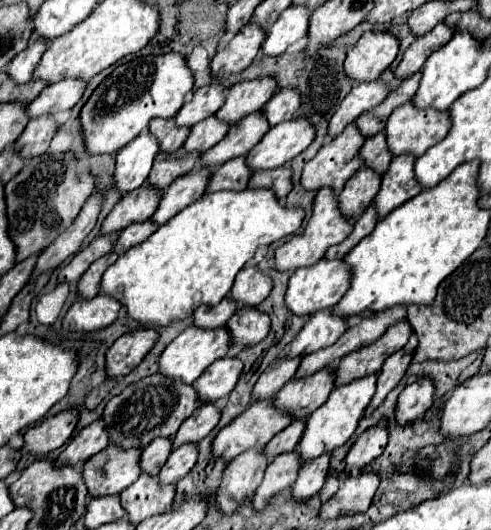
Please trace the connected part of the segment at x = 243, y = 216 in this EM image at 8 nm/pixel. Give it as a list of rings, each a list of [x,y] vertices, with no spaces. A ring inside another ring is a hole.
[[[247,188],[247,190],[221,190],[203,194],[201,200],[189,204],[163,224],[145,242],[129,248],[115,264],[107,268],[101,282],[101,294],[117,298],[125,304],[127,314],[141,324],[165,326],[173,320],[183,320],[195,312],[199,304],[217,304],[231,290],[237,272],[253,258],[259,244],[271,244],[299,230],[305,218],[303,208],[285,208],[279,204],[271,188]]]

